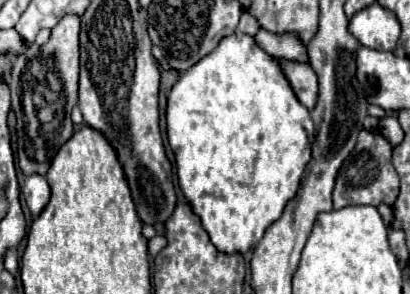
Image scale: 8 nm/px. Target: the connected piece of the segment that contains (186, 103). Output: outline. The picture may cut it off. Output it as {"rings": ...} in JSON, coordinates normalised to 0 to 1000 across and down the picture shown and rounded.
{"rings":[[[607,116],[549,122],[520,177],[441,252],[407,333],[407,469],[427,517],[437,633],[539,857],[598,864],[637,816],[646,776],[685,741],[754,551],[763,449],[754,374],[724,340],[680,211]]]}

